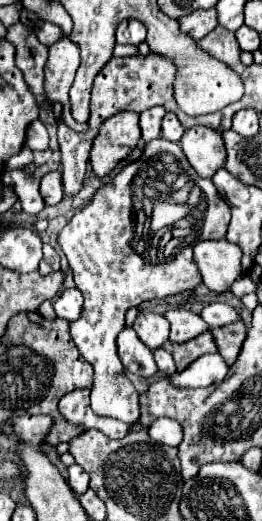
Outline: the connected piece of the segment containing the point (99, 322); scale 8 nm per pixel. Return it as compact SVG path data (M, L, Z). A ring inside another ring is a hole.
M154 139L146 143L144 155L138 163L126 165L110 185L102 187L94 199L78 211L68 225L58 233L58 245L62 247L68 263L74 271L76 289L84 295L84 309L82 317L70 325L72 339L84 359L94 367L94 387L92 387L92 411L104 417L120 419L128 425L140 419L140 403L134 385L124 375L124 367L116 353L116 337L124 329L124 315L130 307L138 307L150 299L162 299L168 295L176 295L182 291L192 291L200 285L200 273L192 259L192 249L196 243L204 239L219 240L224 237L228 229L230 211L228 205L220 199L216 187L210 179L202 179L186 161L178 143L166 139ZM162 153L172 153L180 167L192 177L194 183L204 193L206 199L206 213L196 215L196 231L186 231L186 237L180 237L180 245L174 243L172 255L164 247L164 255L156 255L154 261L146 261L146 251L132 249L132 235L134 235L134 211L132 211L132 179L142 171L142 163L146 165L150 159L160 157Z

